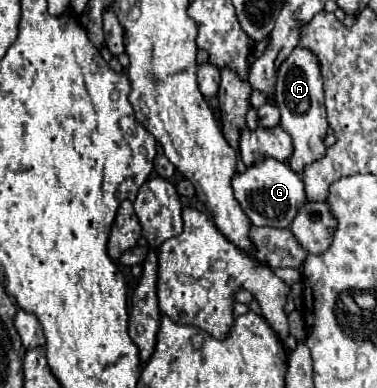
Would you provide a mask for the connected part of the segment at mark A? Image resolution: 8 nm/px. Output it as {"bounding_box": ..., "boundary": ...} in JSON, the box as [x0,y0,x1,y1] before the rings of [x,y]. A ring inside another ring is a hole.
{"bounding_box":[275,47,327,173],"boundary":[[[295,47],[293,53],[281,63],[279,67],[279,81],[275,89],[275,101],[281,111],[281,127],[293,139],[293,155],[291,155],[291,169],[301,173],[303,167],[311,161],[317,161],[325,155],[323,137],[327,131],[325,107],[323,107],[323,77],[321,67],[309,49]]]}

